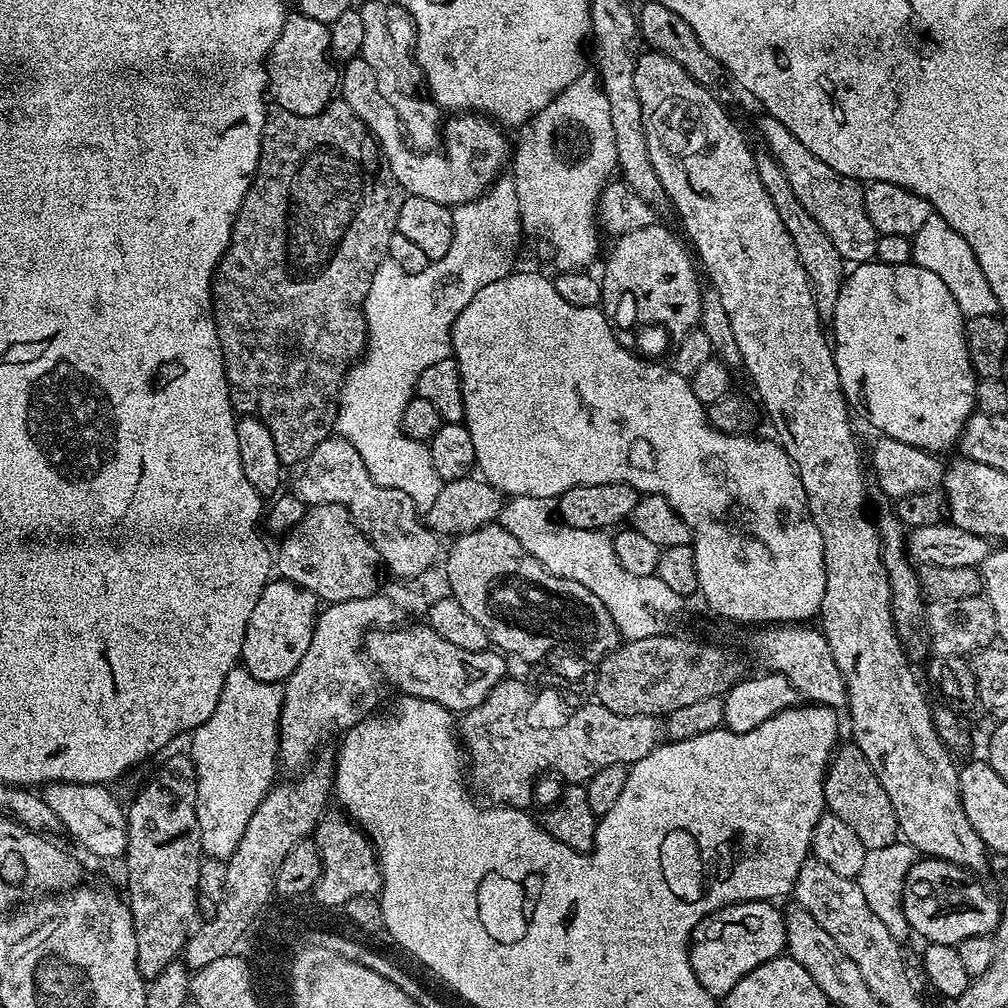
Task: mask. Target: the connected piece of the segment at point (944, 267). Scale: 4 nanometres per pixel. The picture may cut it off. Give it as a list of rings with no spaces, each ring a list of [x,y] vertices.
[[[941,216],[926,218],[922,230],[918,230],[912,241],[912,263],[922,266],[922,270],[931,270],[938,274],[942,282],[946,282],[946,290],[954,294],[954,302],[958,302],[958,310],[962,310],[965,318],[970,316],[995,316],[1000,312],[998,298],[994,298],[994,290],[990,290],[990,282],[982,274],[982,266],[978,266],[978,258],[974,258],[974,250]]]

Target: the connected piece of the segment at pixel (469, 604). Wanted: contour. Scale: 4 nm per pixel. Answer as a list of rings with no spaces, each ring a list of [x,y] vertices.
[[[493,522],[473,532],[461,532],[453,540],[456,541],[449,552],[447,549],[443,561],[444,572],[448,575],[447,591],[456,599],[458,606],[464,607],[482,625],[489,641],[501,653],[509,657],[517,656],[536,666],[557,650],[563,649],[560,648],[563,644],[581,648],[576,650],[585,657],[603,658],[621,643],[622,637],[610,618],[610,610],[606,610],[606,606],[602,606],[602,602],[598,602],[598,598],[590,594],[586,586],[578,586],[578,582],[570,582],[570,578],[558,578],[550,574],[550,570],[546,570],[546,566],[531,556],[522,542],[518,542],[518,538],[500,527],[499,523]]]

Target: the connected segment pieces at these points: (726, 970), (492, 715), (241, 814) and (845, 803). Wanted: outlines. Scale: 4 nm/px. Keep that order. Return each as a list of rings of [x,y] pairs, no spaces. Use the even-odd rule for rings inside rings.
[[[745,900],[729,904],[698,922],[692,931],[688,957],[698,982],[710,995],[723,998],[740,979],[785,951],[784,912],[776,906],[767,900]]]
[[[512,679],[503,680],[486,702],[459,717],[459,739],[470,761],[471,783],[476,783],[497,805],[527,809],[532,800],[532,783],[547,768],[561,772],[565,781],[586,782],[606,766],[631,766],[661,743],[662,724],[655,716],[614,714],[598,702],[568,708],[569,701],[553,688],[541,687],[540,692],[535,692]]]
[[[237,666],[230,670],[230,674],[226,674],[214,714],[210,714],[210,718],[206,718],[206,722],[202,722],[202,726],[191,733],[190,755],[196,763],[196,813],[200,847],[205,857],[213,856],[219,862],[227,862],[232,857],[234,850],[238,850],[238,842],[242,842],[242,834],[246,834],[246,822],[250,822],[254,810],[277,779],[280,707],[283,701],[284,690],[280,684],[262,682],[251,676],[243,666]]]
[[[855,742],[841,743],[837,747],[828,772],[824,775],[824,803],[827,811],[833,816],[842,818],[858,838],[862,838],[862,846],[866,849],[890,846],[898,840],[900,827],[894,814],[894,806],[890,806],[890,798],[886,790],[882,790],[882,782],[878,782],[878,774],[874,774],[874,766],[866,762],[866,754]]]

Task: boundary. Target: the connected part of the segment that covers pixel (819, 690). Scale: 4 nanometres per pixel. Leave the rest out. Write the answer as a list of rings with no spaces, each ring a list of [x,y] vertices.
[[[760,626],[752,636],[752,652],[761,664],[761,669],[770,672],[781,672],[796,687],[797,693],[805,701],[814,704],[825,704],[828,708],[844,710],[848,707],[848,691],[844,685],[842,674],[838,670],[838,662],[834,662],[834,654],[830,654],[830,646],[826,642],[823,631],[813,626]]]

